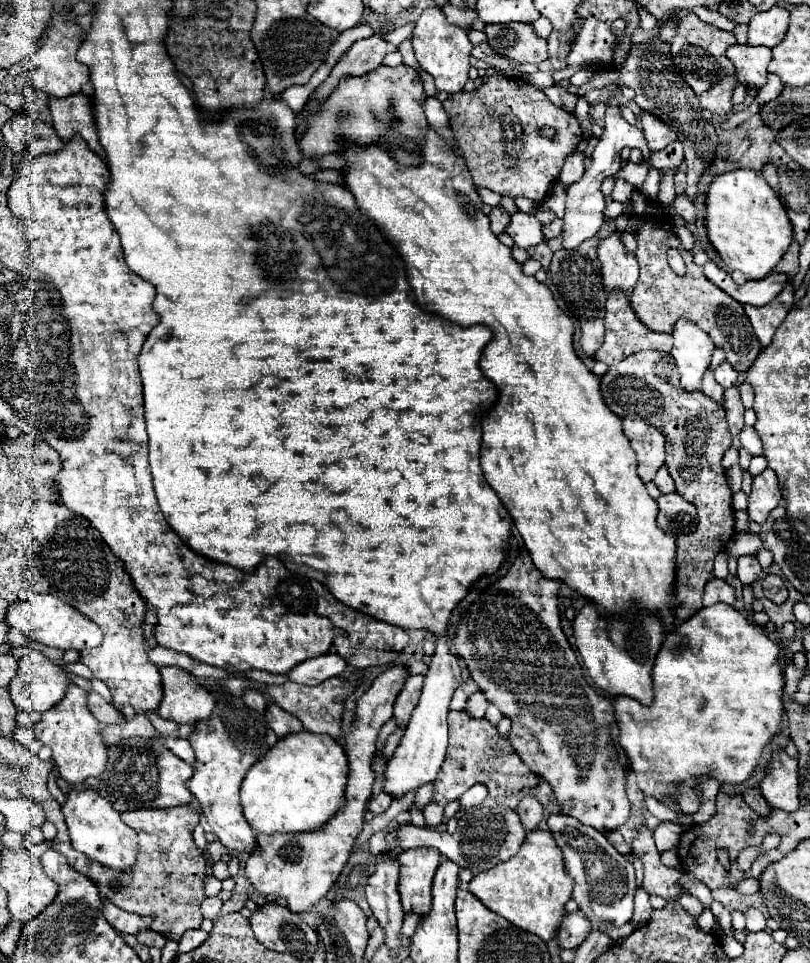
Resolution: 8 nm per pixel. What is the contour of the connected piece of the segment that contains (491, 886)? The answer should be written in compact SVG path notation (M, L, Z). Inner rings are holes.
M536 829L526 835L526 841L512 859L500 863L498 867L492 867L490 871L478 873L468 883L468 889L490 911L502 915L512 925L534 933L544 941L550 941L558 929L558 923L566 915L564 905L572 897L572 879L566 873L562 851L556 845L552 833Z

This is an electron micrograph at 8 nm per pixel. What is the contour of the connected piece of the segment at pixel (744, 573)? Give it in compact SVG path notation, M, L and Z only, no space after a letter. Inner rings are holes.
M754 555L738 557L738 579L742 583L754 583L762 573L762 567Z

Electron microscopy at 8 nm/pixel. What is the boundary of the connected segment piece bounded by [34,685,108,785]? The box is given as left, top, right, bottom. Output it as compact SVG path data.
M76 685L66 689L66 695L56 703L56 717L42 717L40 727L34 727L36 737L52 749L60 775L68 783L84 783L86 777L98 777L106 769L106 745L102 741L102 723L86 707L88 693Z

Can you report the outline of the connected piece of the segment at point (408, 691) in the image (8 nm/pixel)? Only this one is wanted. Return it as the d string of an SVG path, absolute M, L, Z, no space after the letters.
M410 675L394 703L394 719L398 721L398 727L406 727L410 721L410 713L414 711L414 707L418 705L420 693L422 693L422 683L424 677L422 675Z

